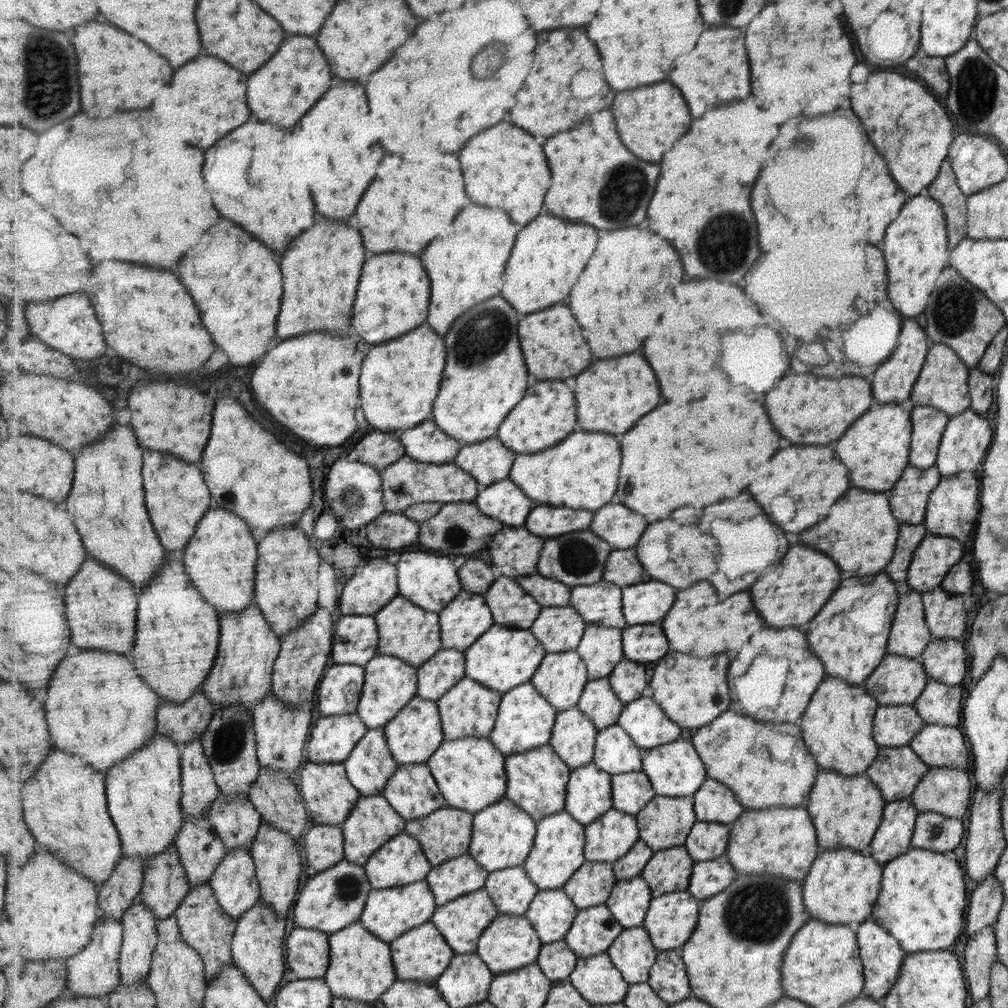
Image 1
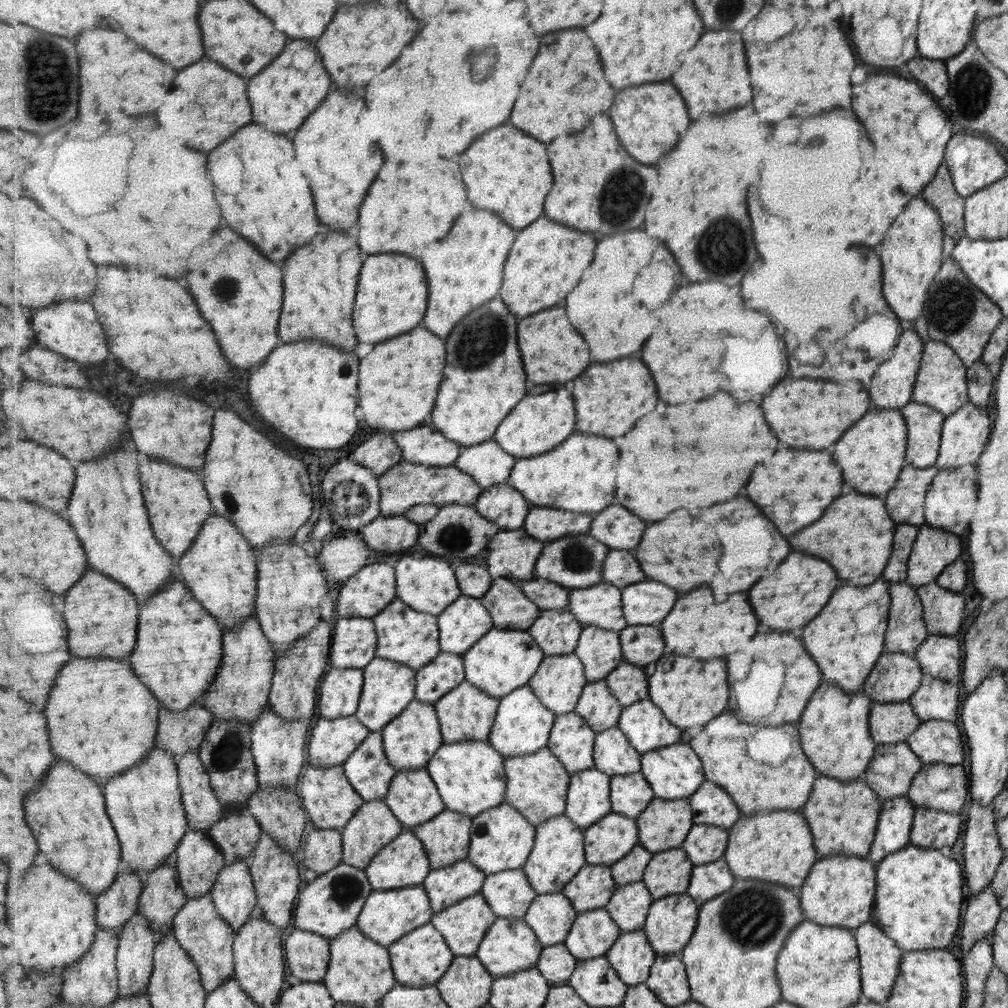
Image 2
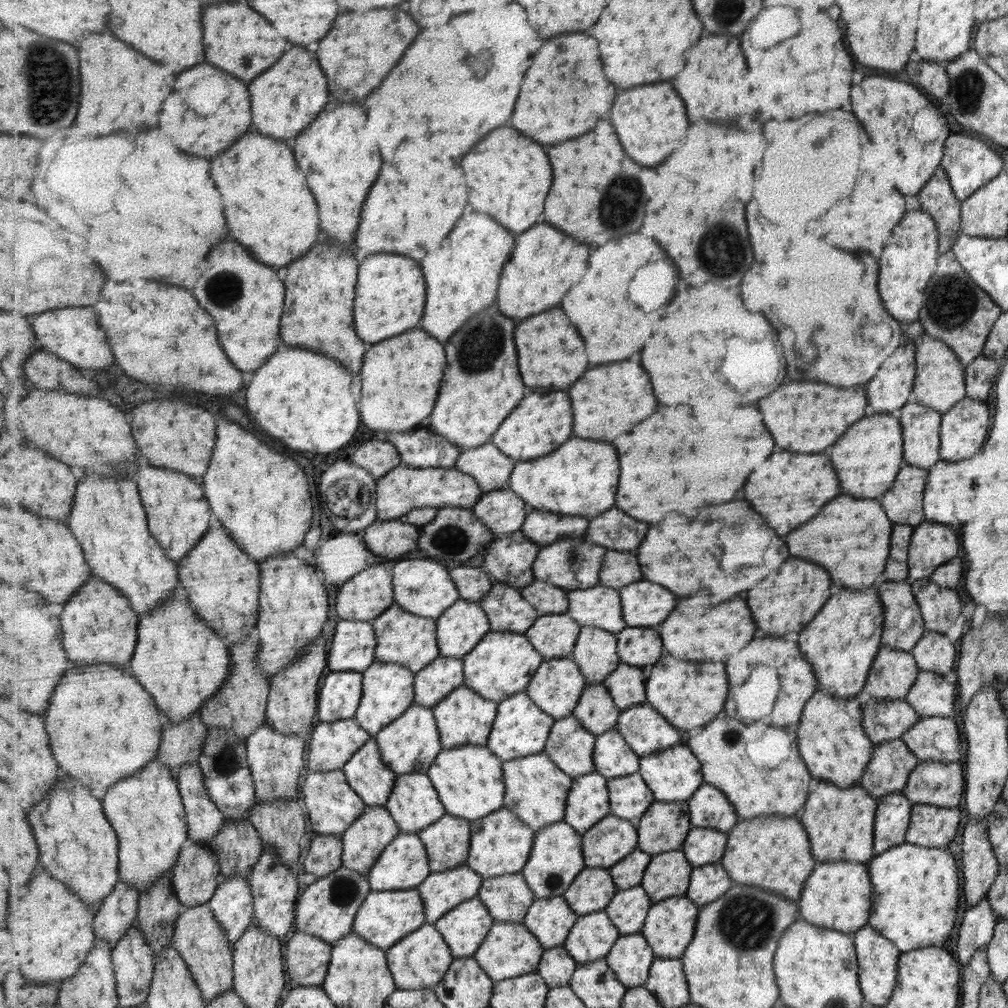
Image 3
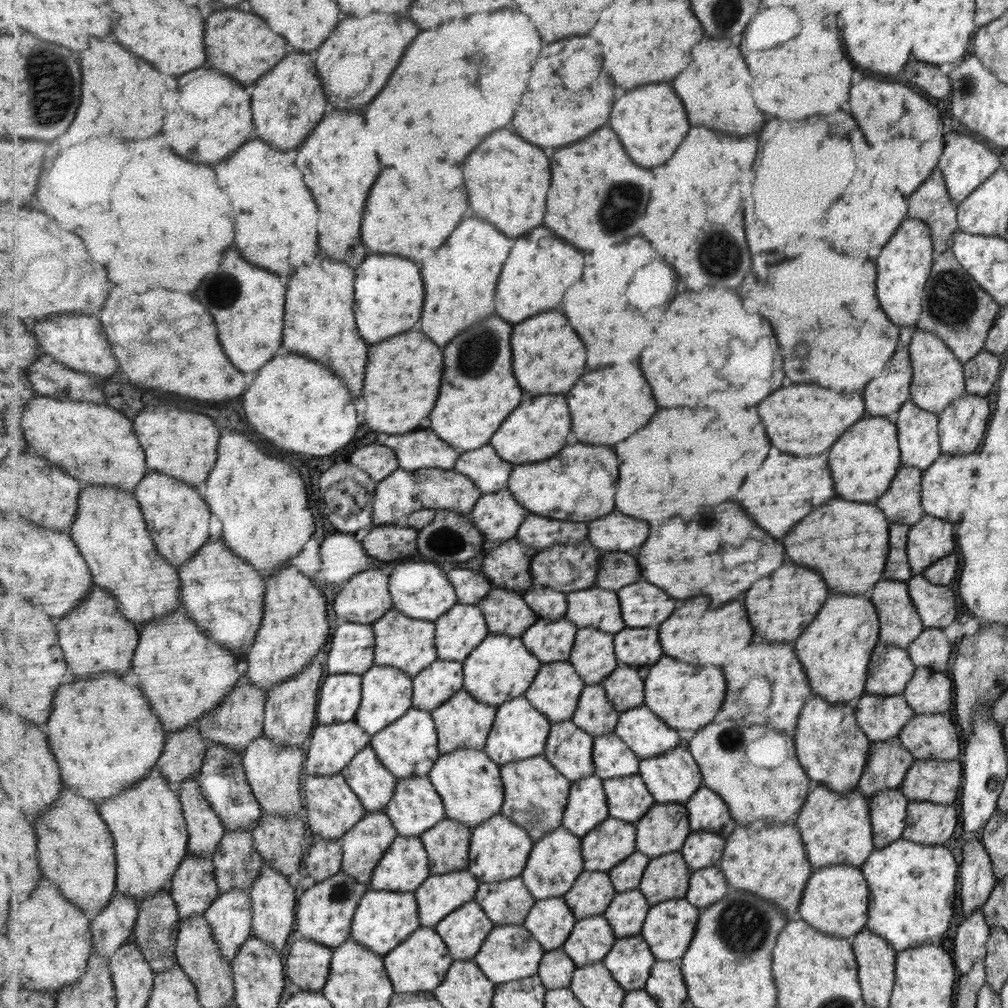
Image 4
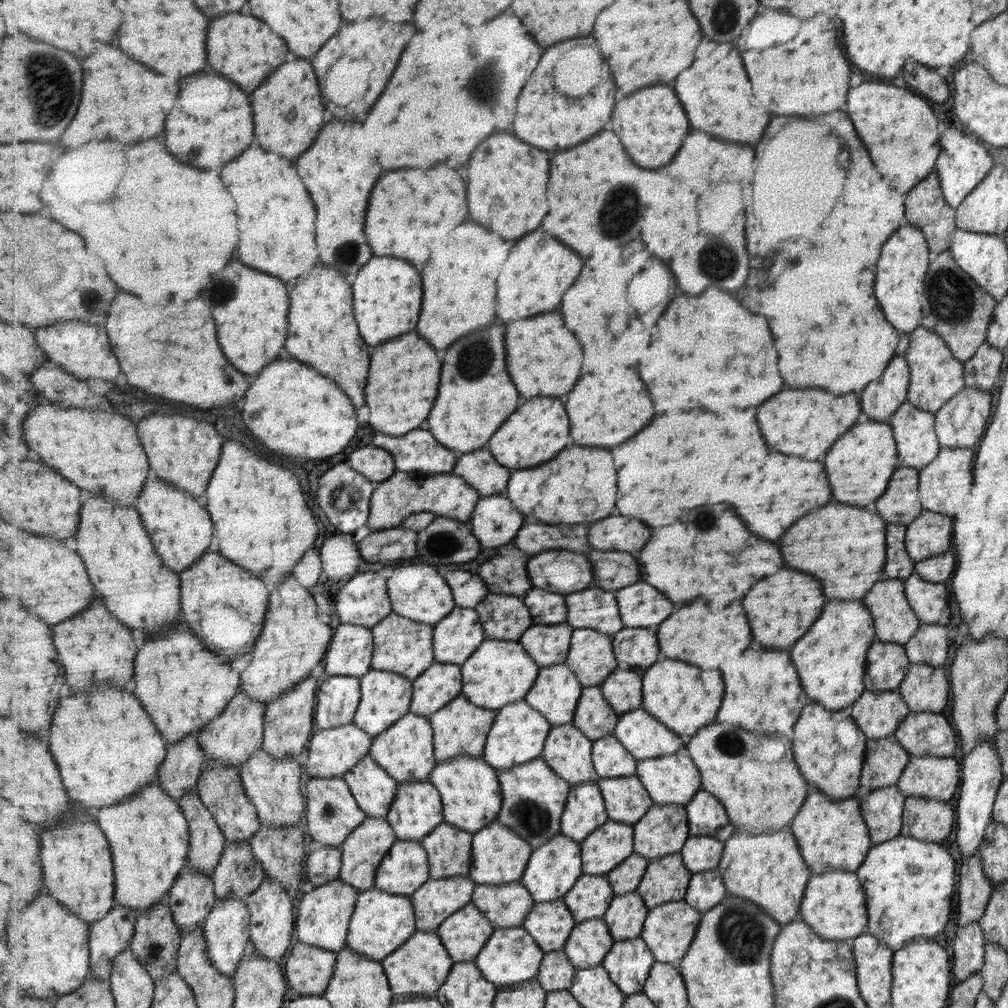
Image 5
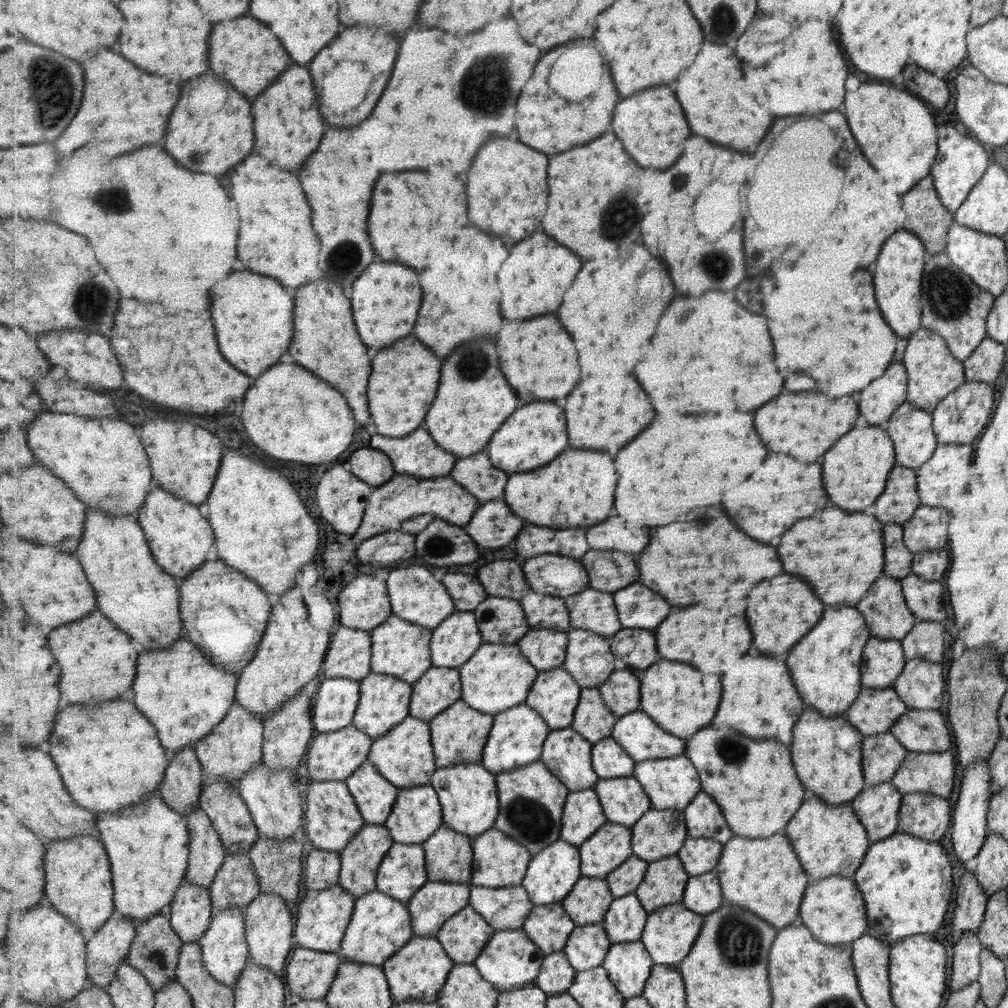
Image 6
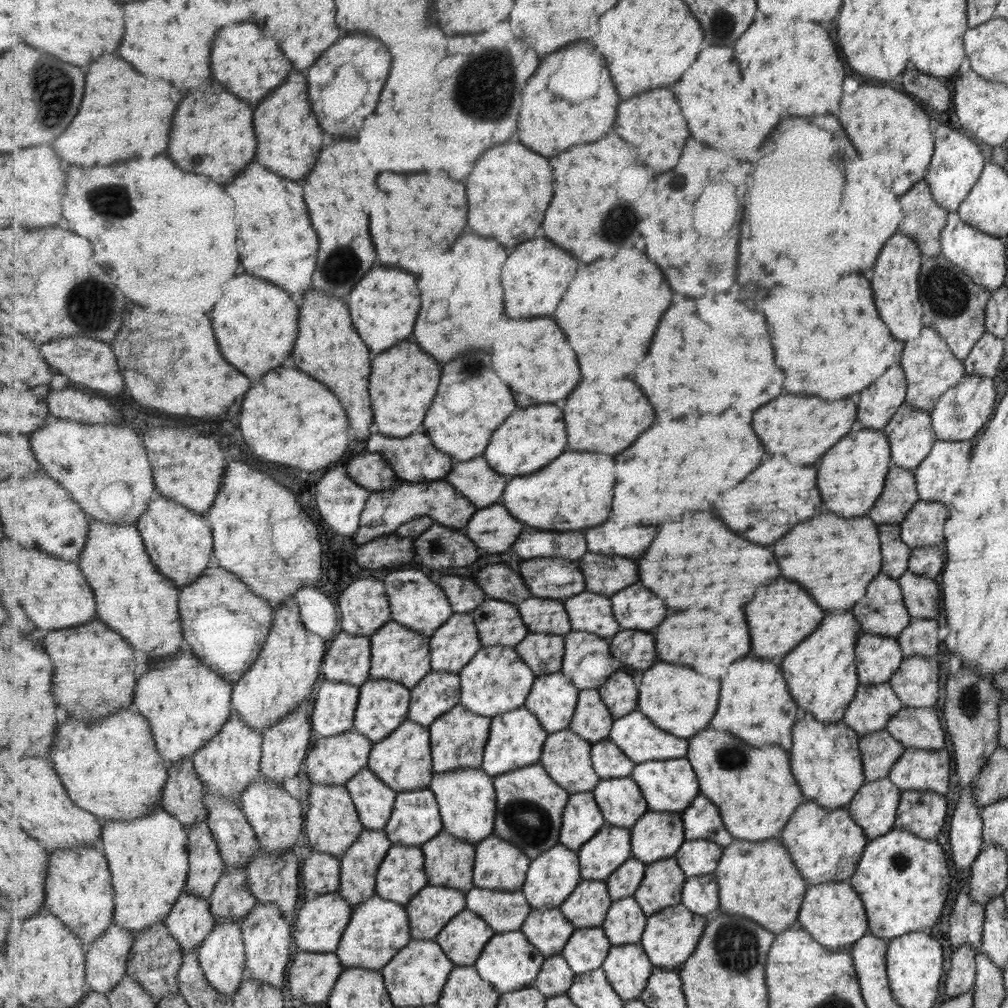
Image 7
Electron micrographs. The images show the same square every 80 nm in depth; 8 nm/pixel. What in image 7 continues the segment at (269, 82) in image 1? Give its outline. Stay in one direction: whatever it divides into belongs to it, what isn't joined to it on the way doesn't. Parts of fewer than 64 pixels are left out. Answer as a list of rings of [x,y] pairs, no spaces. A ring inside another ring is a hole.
[[[293,72],[285,86],[281,86],[265,104],[257,108],[251,106],[255,112],[255,128],[257,128],[257,160],[265,164],[271,172],[277,172],[289,180],[303,180],[315,166],[321,146],[323,146],[323,130],[319,120],[315,118],[311,108],[309,94],[307,94],[307,76],[301,72]]]

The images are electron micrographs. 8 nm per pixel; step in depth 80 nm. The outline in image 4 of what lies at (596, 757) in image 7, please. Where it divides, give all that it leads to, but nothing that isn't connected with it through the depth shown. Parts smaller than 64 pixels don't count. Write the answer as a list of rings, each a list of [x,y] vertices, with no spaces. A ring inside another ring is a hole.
[[[616,732],[595,738],[593,759],[596,775],[602,779],[637,775],[640,771],[641,759]]]

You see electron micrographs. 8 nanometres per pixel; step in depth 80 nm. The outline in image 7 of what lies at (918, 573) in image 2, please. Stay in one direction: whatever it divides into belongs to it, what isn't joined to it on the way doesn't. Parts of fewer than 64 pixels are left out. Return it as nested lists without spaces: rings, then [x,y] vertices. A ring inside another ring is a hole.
[[[917,499],[897,525],[899,539],[910,549],[943,542],[942,528],[947,519],[944,504]]]

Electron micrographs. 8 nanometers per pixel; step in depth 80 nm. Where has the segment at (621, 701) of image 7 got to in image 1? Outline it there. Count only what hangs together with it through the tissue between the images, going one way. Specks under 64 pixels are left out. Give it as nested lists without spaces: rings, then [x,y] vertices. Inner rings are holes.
[[[628,659],[621,661],[608,677],[613,692],[625,703],[629,704],[649,694],[650,684],[645,674],[646,664]]]

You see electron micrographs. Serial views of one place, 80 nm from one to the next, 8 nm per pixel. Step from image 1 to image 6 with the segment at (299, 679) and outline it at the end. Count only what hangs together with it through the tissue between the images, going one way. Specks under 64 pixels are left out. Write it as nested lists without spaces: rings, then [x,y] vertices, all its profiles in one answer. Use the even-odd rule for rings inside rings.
[[[319,678],[264,721],[264,763],[273,772],[286,768],[296,769],[302,762],[301,758],[307,754],[307,748],[311,746],[311,738],[314,738],[313,696],[318,692],[316,682],[319,682]]]

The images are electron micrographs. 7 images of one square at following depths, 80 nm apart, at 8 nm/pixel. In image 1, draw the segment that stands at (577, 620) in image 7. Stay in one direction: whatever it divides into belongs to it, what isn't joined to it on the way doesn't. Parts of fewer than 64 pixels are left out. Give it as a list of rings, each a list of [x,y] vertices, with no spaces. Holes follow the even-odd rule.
[[[604,578],[589,586],[572,587],[572,602],[588,624],[625,629],[629,625],[624,616],[623,588]]]

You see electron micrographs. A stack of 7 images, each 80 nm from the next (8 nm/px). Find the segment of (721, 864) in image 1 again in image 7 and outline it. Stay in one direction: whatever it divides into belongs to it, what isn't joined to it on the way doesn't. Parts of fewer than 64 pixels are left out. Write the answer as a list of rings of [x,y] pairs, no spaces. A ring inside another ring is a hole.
[[[715,873],[688,877],[684,886],[682,902],[689,910],[706,918],[718,913],[720,885]]]

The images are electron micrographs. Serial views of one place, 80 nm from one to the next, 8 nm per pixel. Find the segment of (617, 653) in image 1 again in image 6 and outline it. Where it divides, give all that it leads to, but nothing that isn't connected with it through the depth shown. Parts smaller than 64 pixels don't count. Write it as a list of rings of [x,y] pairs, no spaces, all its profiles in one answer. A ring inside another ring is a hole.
[[[584,629],[569,631],[568,654],[564,667],[585,688],[600,688],[617,670],[611,639]]]

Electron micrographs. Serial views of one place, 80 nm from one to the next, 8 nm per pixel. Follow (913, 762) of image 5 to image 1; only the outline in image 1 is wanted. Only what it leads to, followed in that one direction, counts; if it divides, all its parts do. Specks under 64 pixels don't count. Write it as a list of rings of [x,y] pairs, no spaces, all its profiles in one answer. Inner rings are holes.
[[[929,767],[911,791],[909,801],[917,812],[931,811],[960,819],[969,806],[969,779],[966,771],[951,767]]]

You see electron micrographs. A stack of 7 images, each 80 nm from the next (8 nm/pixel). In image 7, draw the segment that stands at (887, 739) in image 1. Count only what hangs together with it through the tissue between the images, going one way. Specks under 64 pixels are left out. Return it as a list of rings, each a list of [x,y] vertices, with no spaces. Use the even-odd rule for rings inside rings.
[[[888,683],[875,684],[875,686],[859,684],[841,721],[859,735],[864,735],[883,729],[889,717],[901,706],[900,700]]]

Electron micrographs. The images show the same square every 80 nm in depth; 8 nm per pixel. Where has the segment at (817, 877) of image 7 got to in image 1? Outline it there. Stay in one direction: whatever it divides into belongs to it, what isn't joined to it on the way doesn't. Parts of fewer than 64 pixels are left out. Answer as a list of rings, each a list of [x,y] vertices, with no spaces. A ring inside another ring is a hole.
[[[823,771],[823,774],[817,776],[817,782],[813,783],[805,806],[809,808],[809,816],[815,825],[819,851],[841,848],[867,851],[867,846],[881,820],[884,804],[876,786],[863,774],[843,776],[838,772],[833,774],[833,771]]]

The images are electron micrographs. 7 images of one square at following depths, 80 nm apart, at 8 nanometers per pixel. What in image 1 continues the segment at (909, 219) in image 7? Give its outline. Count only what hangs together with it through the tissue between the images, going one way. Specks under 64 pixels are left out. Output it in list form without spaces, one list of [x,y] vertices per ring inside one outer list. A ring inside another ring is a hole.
[[[947,158],[941,162],[935,178],[926,186],[924,196],[941,205],[947,237],[947,250],[966,237],[966,197],[955,184]]]

